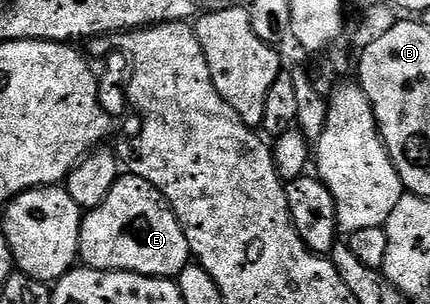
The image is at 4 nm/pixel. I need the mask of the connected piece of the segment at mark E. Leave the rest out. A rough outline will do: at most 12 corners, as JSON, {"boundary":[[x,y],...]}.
{"boundary":[[120,176],[83,214],[79,261],[178,278],[192,260],[161,191]]}

